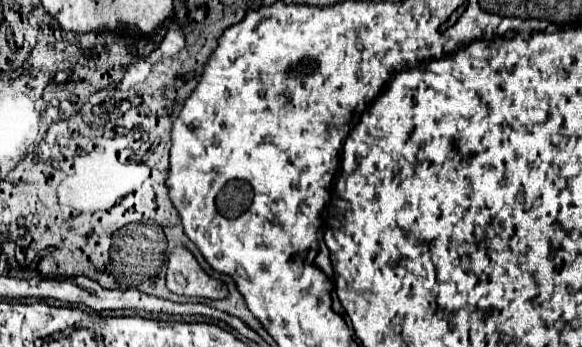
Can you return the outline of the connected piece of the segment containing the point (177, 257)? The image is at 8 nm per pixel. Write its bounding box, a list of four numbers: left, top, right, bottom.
[167,248,227,300]

